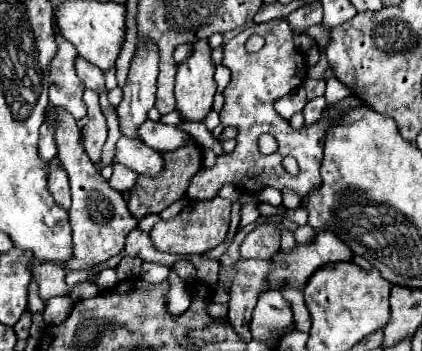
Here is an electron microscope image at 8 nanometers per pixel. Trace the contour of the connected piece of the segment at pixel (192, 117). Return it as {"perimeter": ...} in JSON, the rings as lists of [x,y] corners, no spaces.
{"perimeter":[[[206,40],[194,44],[194,54],[178,66],[176,74],[176,110],[182,122],[204,122],[212,110],[212,98],[216,92],[214,64],[210,60],[210,48]]]}

